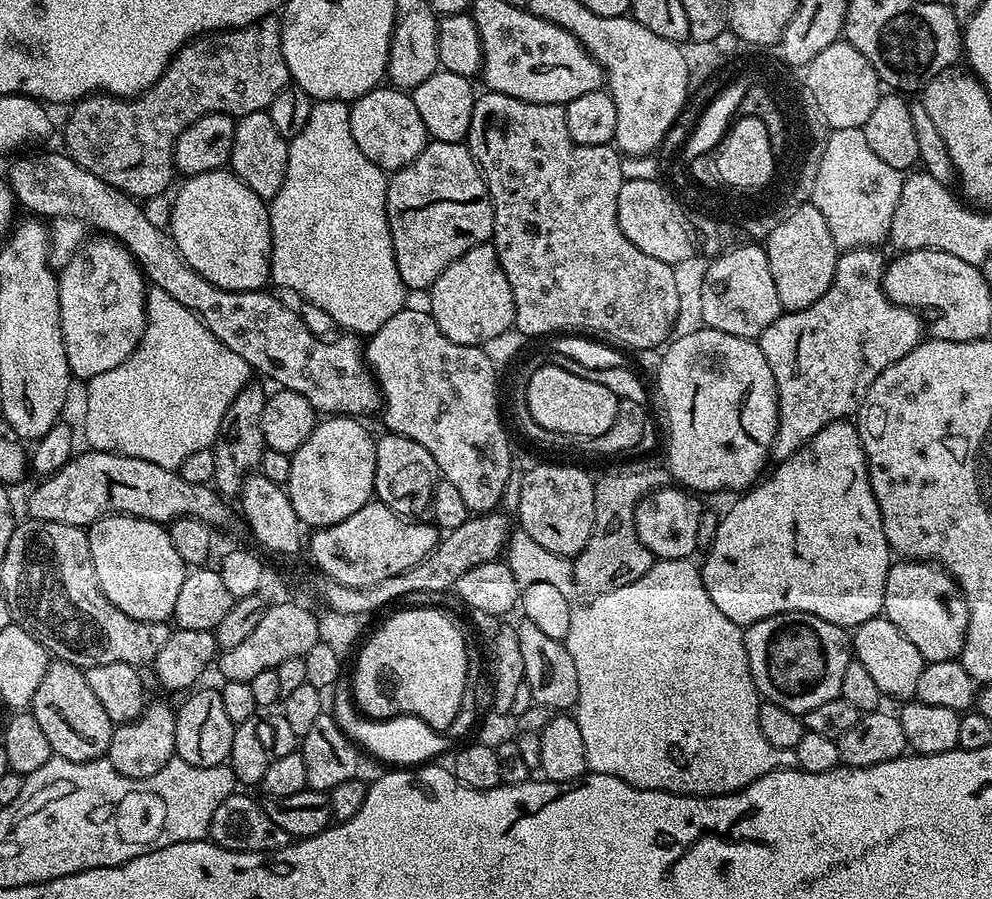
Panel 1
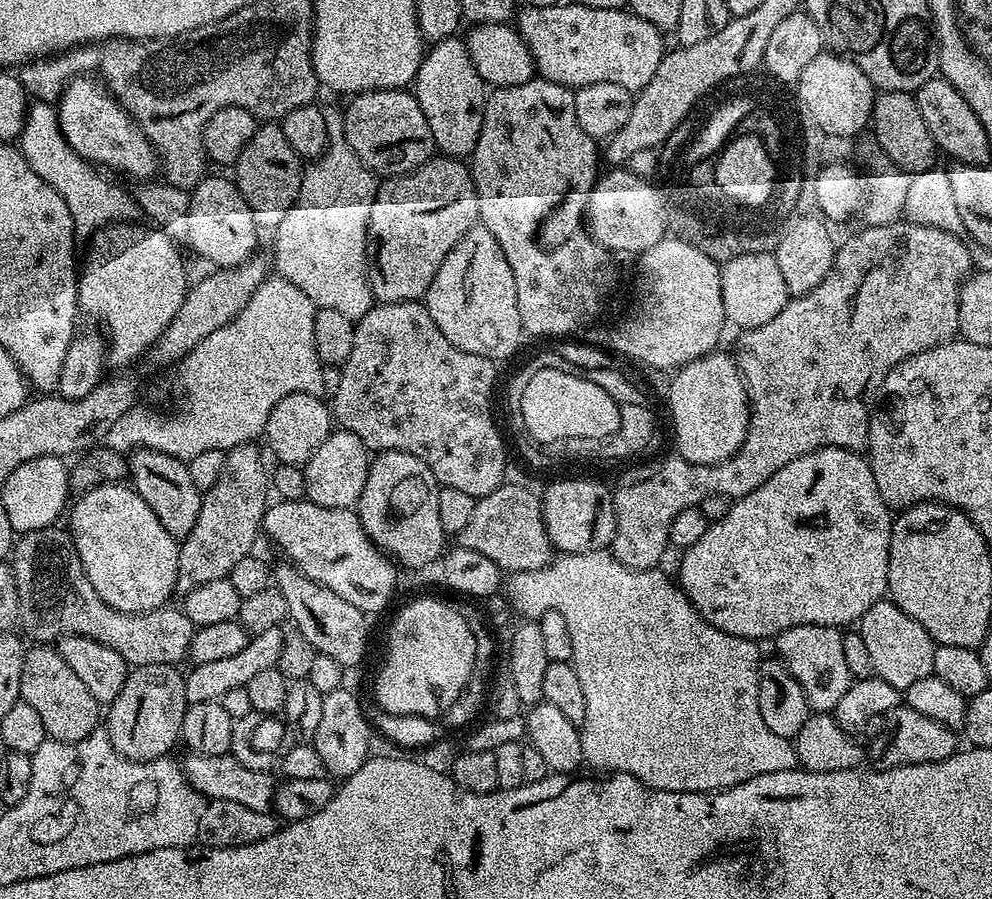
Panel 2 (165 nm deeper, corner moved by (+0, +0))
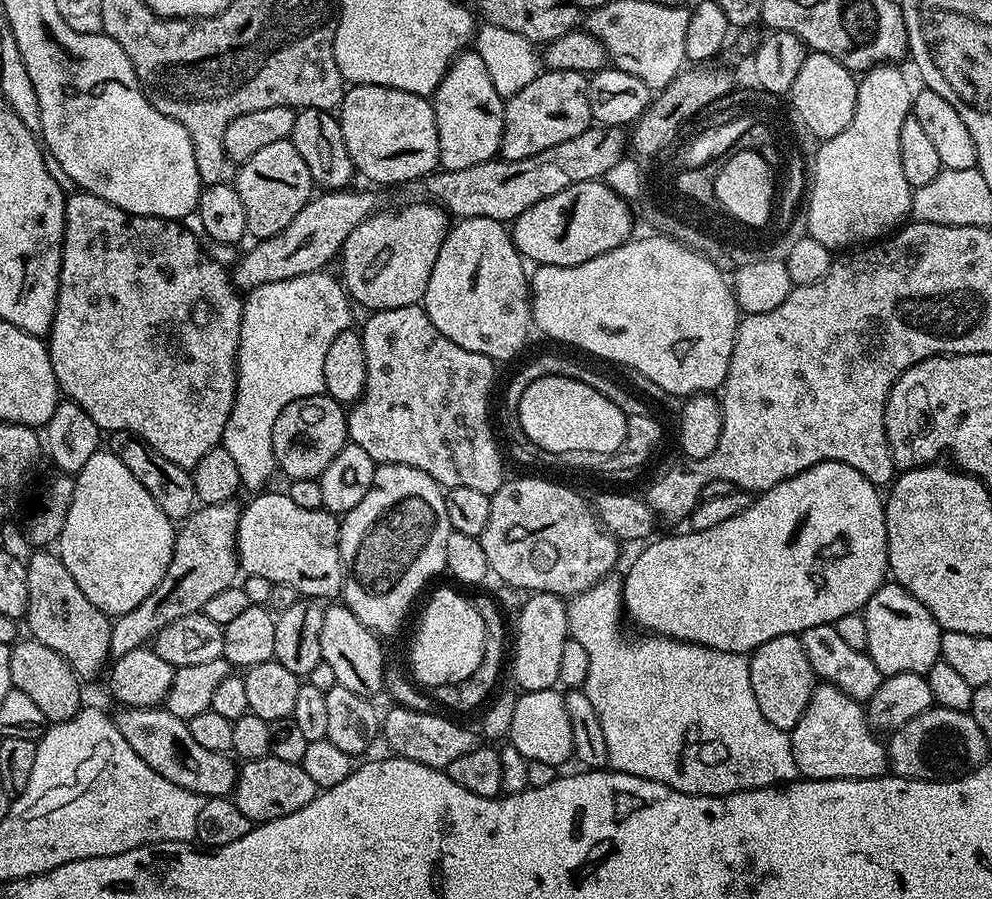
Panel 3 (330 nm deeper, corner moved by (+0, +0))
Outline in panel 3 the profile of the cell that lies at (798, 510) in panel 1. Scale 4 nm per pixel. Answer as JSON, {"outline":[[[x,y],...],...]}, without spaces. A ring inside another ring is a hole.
{"outline":[[[827,460],[821,464],[815,464],[786,482],[778,482],[778,486],[759,493],[753,499],[751,506],[742,510],[742,514],[734,514],[734,518],[722,522],[722,526],[713,526],[711,530],[701,532],[685,530],[677,536],[664,536],[661,540],[655,540],[641,547],[645,548],[637,554],[636,561],[628,568],[628,573],[622,576],[624,611],[627,619],[632,619],[638,627],[644,628],[640,630],[645,633],[669,636],[671,640],[685,640],[691,644],[701,644],[723,652],[751,654],[758,646],[762,646],[762,642],[770,642],[770,638],[794,636],[810,630],[810,626],[835,624],[836,620],[843,618],[845,614],[854,614],[863,610],[872,595],[886,583],[886,577],[890,572],[888,535],[881,489],[862,474],[858,474],[854,466],[846,466],[841,460]]]}

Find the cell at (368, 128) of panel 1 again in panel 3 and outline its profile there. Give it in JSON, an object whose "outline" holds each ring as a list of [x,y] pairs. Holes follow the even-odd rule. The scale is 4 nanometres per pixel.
{"outline":[[[358,84],[345,91],[338,119],[352,167],[366,179],[376,184],[403,186],[437,171],[438,122],[429,97],[377,84]]]}

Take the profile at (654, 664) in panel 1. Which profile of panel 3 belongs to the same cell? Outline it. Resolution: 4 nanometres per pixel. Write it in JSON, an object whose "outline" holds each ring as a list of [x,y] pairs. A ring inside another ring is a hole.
{"outline":[[[615,575],[605,576],[594,586],[590,586],[590,590],[579,592],[578,595],[571,597],[567,601],[568,605],[568,630],[571,639],[582,642],[582,647],[586,650],[586,655],[590,658],[590,674],[586,676],[586,682],[583,686],[583,691],[590,698],[590,703],[594,705],[594,710],[598,714],[598,722],[602,722],[602,735],[606,738],[606,754],[608,755],[607,767],[613,772],[621,772],[622,774],[634,774],[638,778],[646,778],[650,782],[662,782],[662,786],[670,786],[676,792],[681,792],[687,796],[729,796],[735,792],[749,792],[751,788],[771,788],[773,786],[783,786],[797,779],[796,763],[794,762],[794,754],[792,753],[792,738],[785,729],[772,725],[766,722],[766,717],[763,716],[762,710],[758,710],[758,702],[754,699],[754,686],[750,686],[750,670],[748,669],[748,656],[738,652],[723,652],[722,650],[714,650],[707,648],[701,644],[691,644],[685,640],[671,640],[669,636],[657,636],[655,634],[641,635],[641,640],[627,640],[620,633],[620,616],[625,615],[624,611],[624,589],[621,581]]]}

